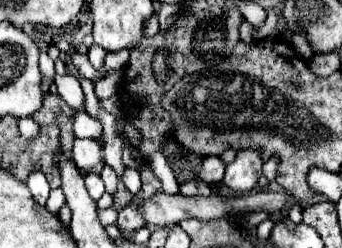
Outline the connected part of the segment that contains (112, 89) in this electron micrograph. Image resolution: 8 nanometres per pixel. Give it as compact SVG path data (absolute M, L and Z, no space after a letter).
M116 70L112 74L106 74L106 76L96 78L94 80L96 98L102 100L102 98L110 98L110 96L118 94L118 86L122 84L122 76L124 76L124 70Z

